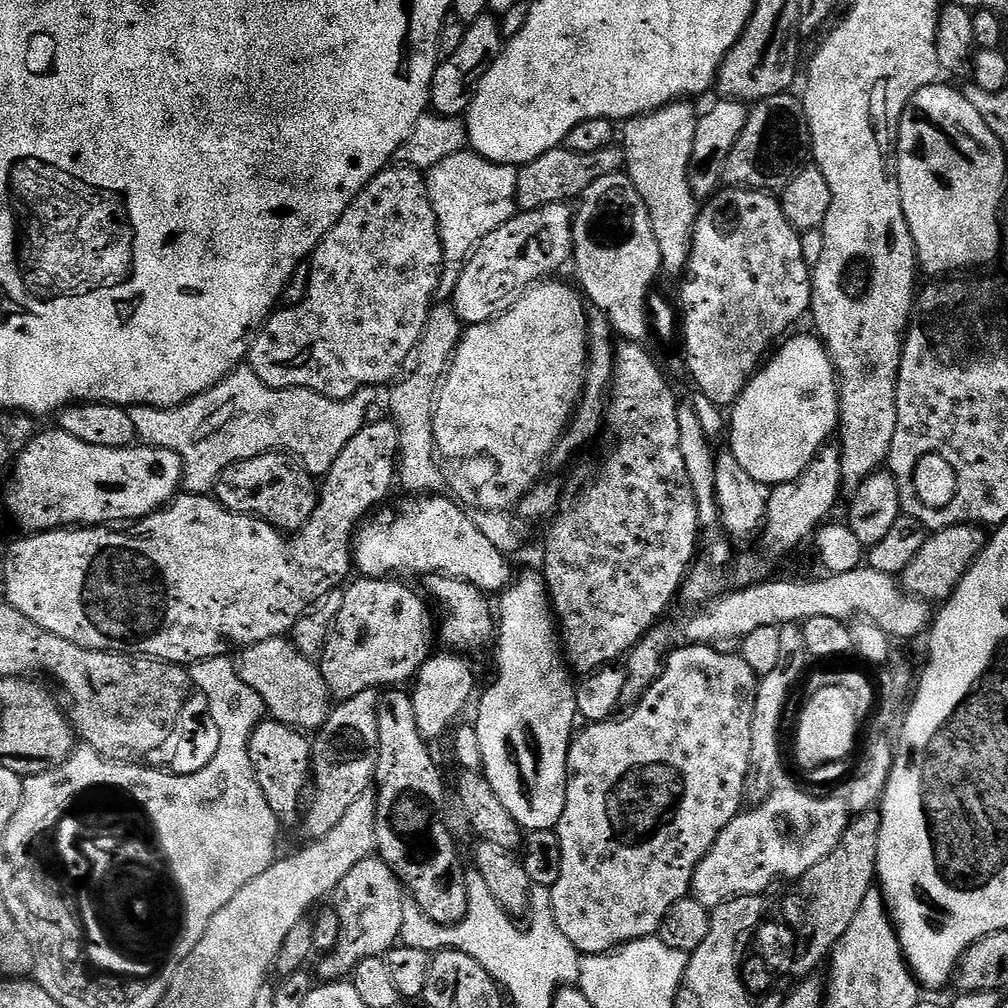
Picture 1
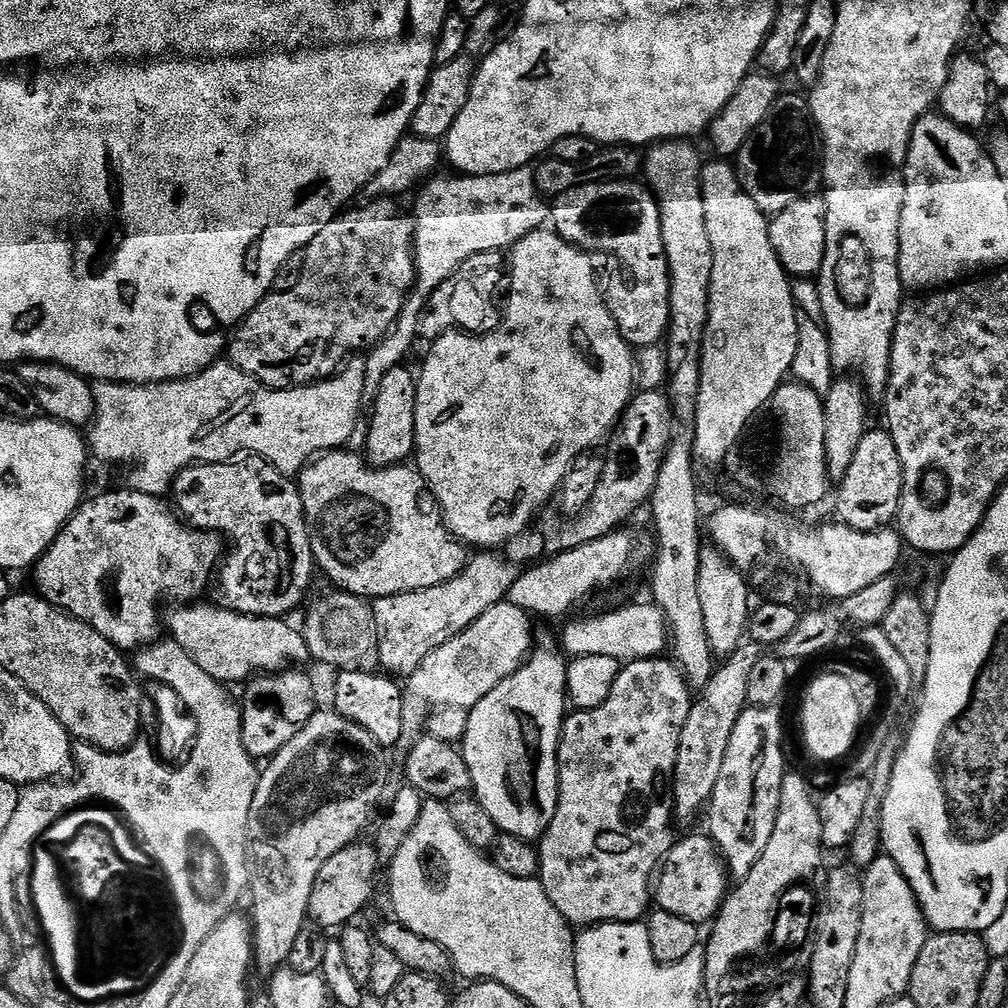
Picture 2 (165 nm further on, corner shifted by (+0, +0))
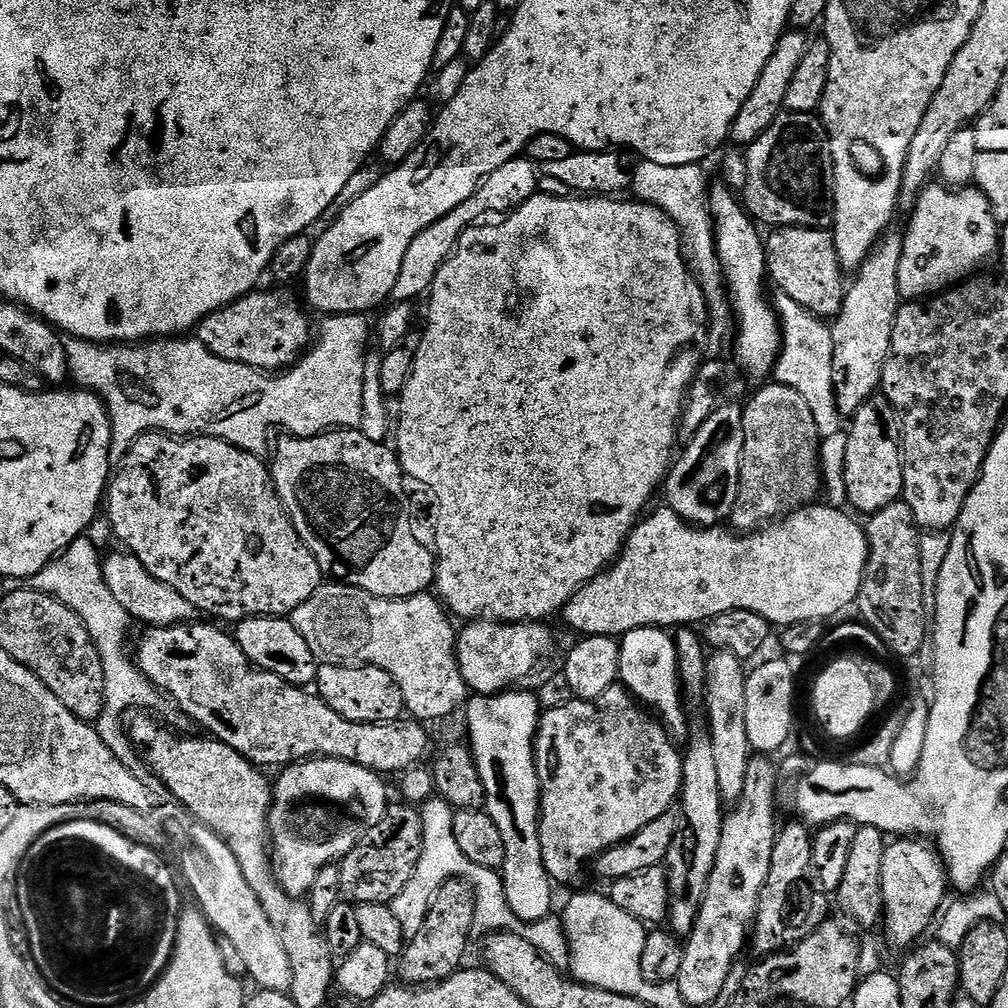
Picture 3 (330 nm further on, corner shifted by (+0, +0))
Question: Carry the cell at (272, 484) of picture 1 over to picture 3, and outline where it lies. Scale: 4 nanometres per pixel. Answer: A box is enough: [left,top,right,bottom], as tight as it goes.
[106,432,322,622]

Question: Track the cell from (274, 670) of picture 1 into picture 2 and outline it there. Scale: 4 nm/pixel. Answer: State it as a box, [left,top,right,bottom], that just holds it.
[166,602,311,686]

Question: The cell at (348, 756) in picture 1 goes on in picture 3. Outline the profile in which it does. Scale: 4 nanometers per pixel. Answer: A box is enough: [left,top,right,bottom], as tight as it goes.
[268,758,390,898]

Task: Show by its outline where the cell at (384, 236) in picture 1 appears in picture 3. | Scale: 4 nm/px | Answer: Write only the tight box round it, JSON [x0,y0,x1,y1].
[194,290,313,374]

